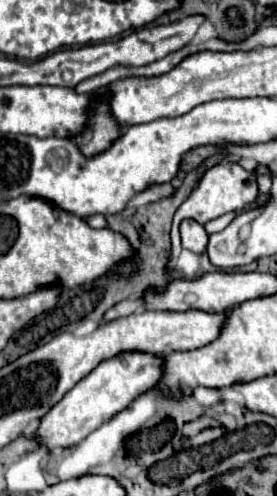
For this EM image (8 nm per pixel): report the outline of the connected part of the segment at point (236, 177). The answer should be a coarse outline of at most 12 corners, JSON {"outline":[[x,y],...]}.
{"outline":[[237,162],[207,170],[175,212],[167,269],[182,250],[183,220],[207,224],[257,202],[255,174]]}

